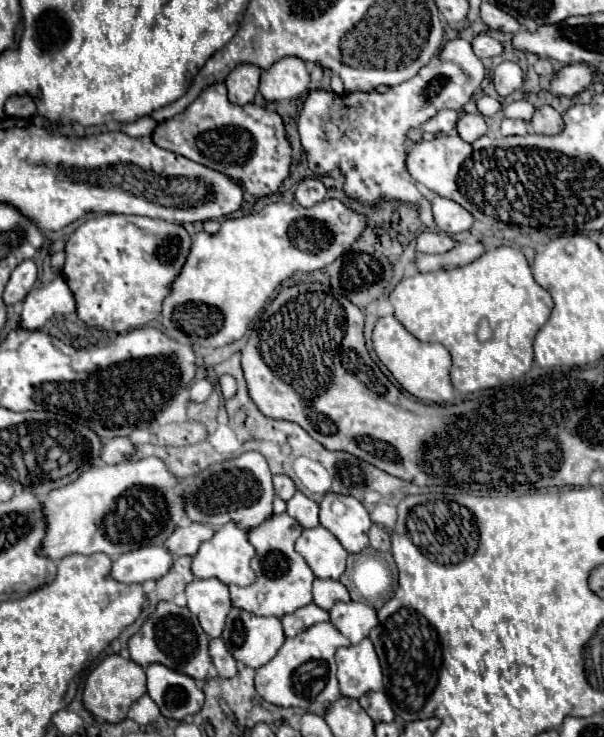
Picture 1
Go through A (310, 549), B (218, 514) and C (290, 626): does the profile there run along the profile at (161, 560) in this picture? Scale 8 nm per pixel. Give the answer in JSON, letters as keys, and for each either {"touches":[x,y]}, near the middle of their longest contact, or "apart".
{"A":"apart","B":"apart","C":"apart"}

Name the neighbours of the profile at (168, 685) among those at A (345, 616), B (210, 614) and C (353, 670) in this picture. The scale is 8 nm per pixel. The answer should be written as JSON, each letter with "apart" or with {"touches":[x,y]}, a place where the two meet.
{"A":"apart","B":"apart","C":"apart"}

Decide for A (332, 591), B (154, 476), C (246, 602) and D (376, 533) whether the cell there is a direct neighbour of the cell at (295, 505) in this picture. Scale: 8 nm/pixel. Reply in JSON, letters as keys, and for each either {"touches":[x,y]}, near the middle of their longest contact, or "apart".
{"A":"apart","B":"apart","C":{"touches":[294,519]},"D":"apart"}

